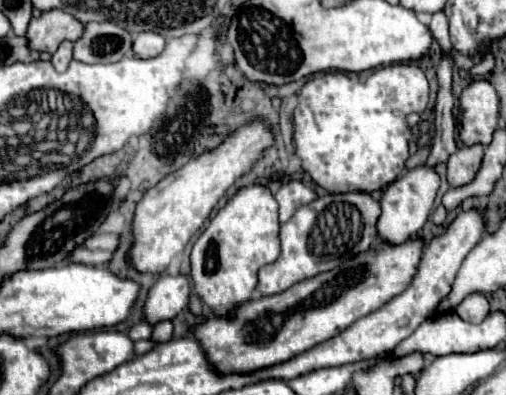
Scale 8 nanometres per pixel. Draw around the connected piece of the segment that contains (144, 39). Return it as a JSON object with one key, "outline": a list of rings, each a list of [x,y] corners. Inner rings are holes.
{"outline":[[[145,32],[137,34],[133,40],[133,54],[137,54],[137,58],[155,58],[157,54],[161,54],[163,48],[165,48],[165,38],[161,34]]]}

